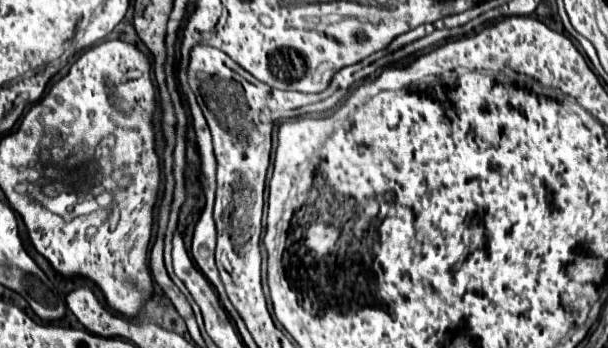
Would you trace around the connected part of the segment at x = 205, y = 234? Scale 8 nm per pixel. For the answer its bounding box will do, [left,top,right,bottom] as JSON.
[191,210,221,282]

